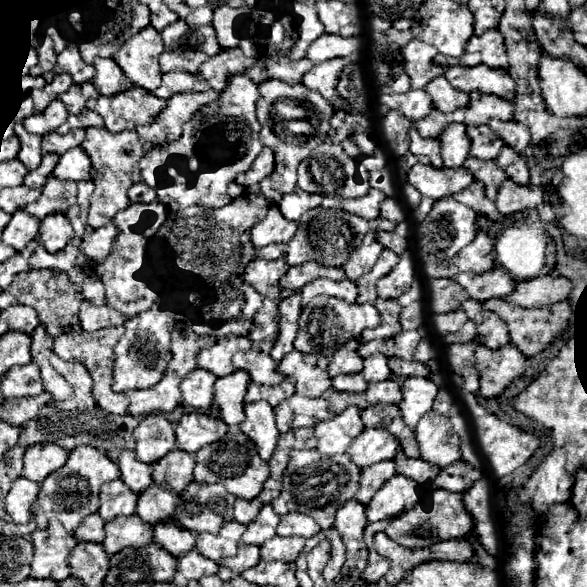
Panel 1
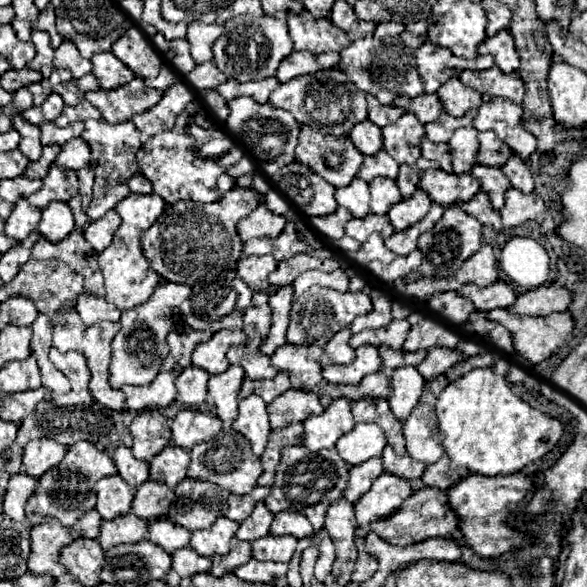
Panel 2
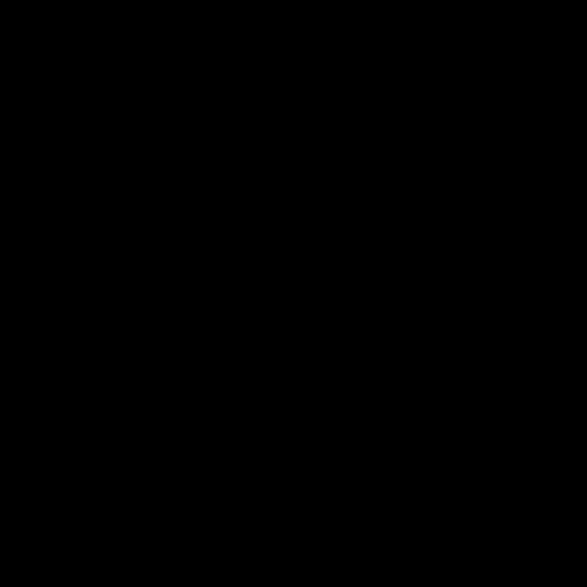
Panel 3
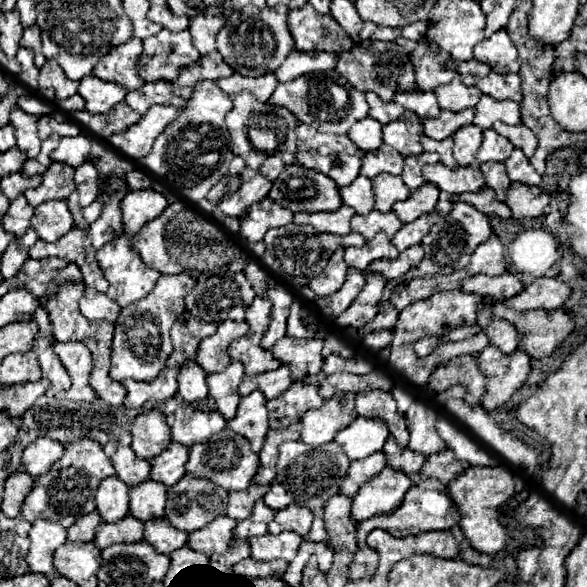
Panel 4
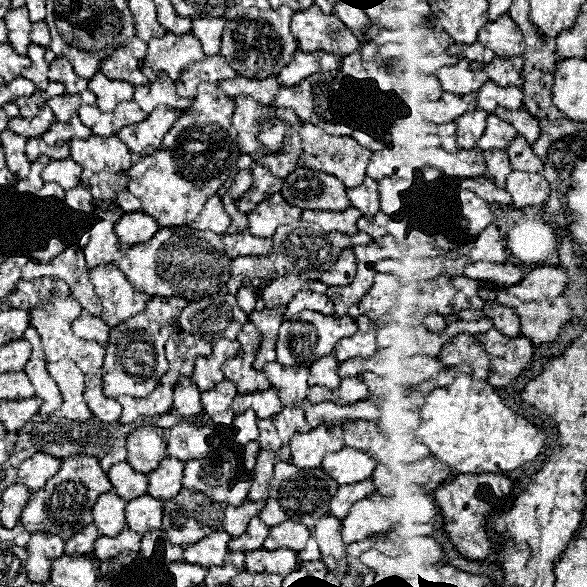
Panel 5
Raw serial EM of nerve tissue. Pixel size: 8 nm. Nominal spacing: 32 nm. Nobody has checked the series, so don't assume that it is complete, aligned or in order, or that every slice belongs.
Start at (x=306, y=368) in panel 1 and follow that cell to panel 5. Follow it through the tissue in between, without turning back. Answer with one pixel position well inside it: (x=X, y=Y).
(x=293, y=383)

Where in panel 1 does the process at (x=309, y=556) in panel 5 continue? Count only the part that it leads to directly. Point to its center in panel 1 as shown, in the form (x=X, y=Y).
(x=316, y=485)

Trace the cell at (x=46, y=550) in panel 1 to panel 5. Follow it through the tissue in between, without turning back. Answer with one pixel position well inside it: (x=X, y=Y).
(x=44, y=548)

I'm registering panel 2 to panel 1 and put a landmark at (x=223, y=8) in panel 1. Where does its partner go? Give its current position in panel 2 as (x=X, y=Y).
(x=200, y=23)

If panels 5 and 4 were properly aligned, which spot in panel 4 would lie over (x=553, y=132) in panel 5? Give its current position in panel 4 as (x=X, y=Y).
(x=550, y=146)

